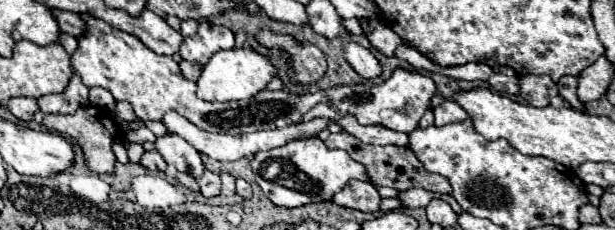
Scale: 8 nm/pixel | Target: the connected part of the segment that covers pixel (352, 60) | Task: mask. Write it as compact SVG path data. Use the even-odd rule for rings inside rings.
M347 43L343 47L343 51L345 51L345 57L347 57L347 63L361 77L373 79L373 77L377 77L381 73L381 65L379 65L379 61L375 59L375 55L369 49L365 49L365 47L357 45L357 43Z

